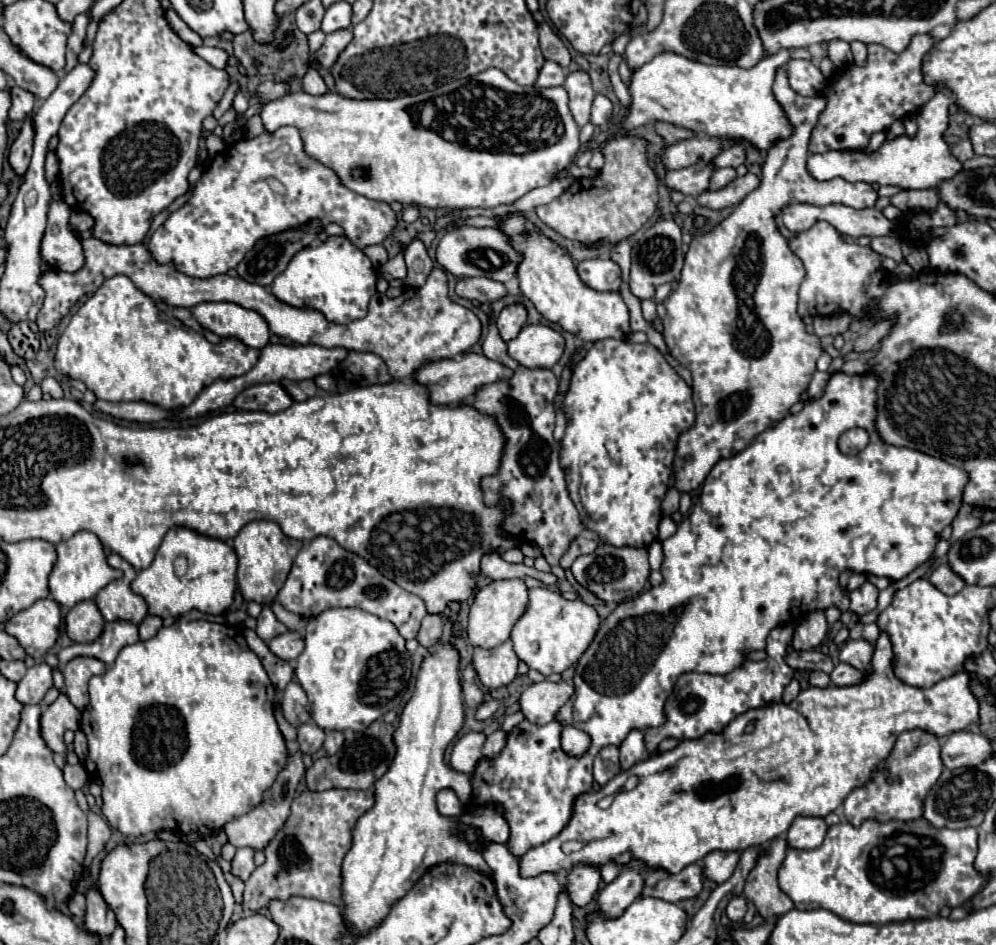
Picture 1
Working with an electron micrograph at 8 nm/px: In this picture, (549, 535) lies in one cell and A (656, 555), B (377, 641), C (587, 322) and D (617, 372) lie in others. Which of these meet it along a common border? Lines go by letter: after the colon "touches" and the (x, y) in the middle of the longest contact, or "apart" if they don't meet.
A: apart
B: apart
C: apart
D: touches (559, 456)

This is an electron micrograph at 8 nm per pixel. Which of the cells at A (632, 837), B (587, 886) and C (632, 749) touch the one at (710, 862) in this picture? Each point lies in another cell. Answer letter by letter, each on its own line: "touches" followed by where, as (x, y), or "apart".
A: touches (720, 849)
B: apart
C: apart

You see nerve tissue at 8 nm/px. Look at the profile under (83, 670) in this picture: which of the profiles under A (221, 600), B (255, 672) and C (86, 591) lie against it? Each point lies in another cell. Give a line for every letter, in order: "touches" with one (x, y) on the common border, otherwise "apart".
A: apart
B: touches (87, 687)
C: apart

